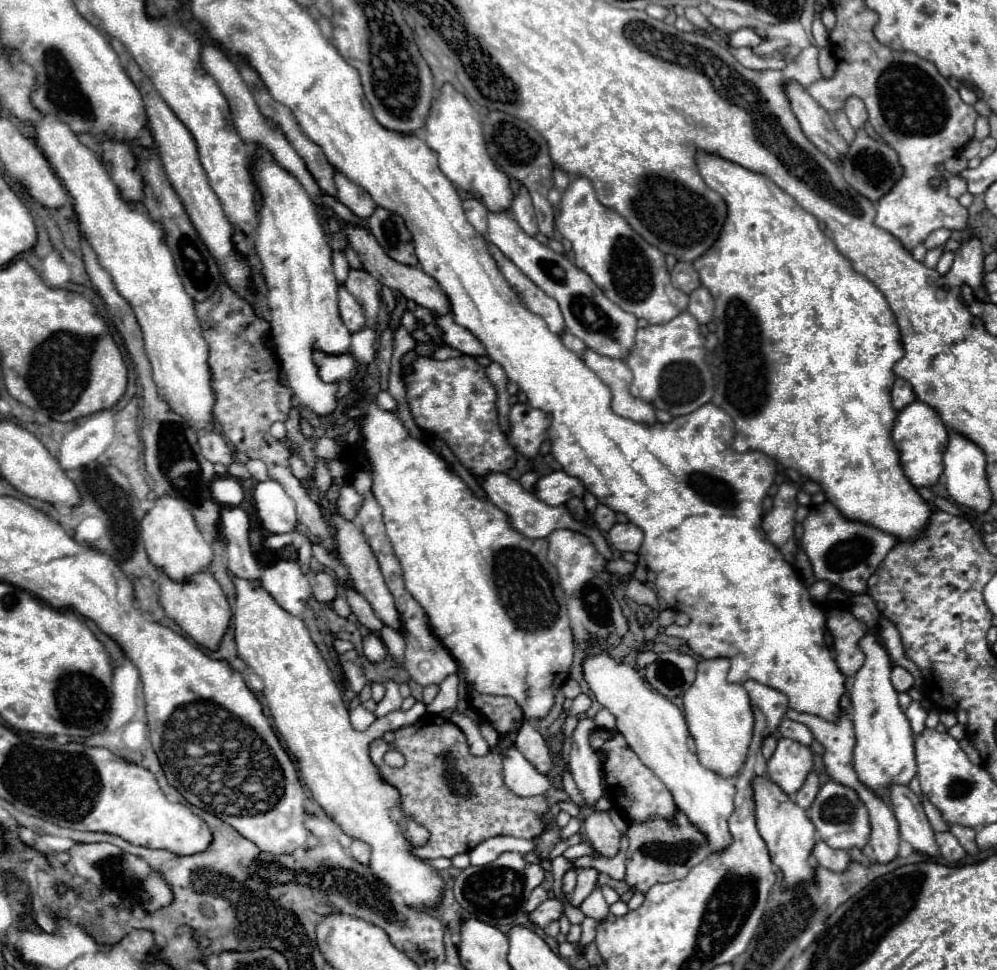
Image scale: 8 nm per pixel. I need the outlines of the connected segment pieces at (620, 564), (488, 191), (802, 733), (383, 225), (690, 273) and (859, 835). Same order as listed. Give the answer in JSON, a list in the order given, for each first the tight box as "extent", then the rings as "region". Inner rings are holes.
[{"extent":[606,558,634,576],"region":[[[618,558],[618,560],[608,560],[608,562],[606,562],[606,572],[626,576],[626,574],[632,574],[632,572],[634,572],[634,564],[632,564],[632,562],[626,562],[626,560],[622,560],[622,558]]]},{"extent":[426,84,514,212],"region":[[[444,84],[440,88],[440,96],[434,100],[430,118],[426,122],[426,144],[438,154],[438,166],[448,176],[448,180],[452,180],[462,190],[480,194],[480,202],[486,204],[488,210],[498,212],[512,206],[514,194],[510,190],[508,176],[496,170],[492,158],[486,152],[482,126],[474,114],[474,108],[452,84]]]},{"extent":[780,718,814,746],"region":[[[784,718],[784,720],[780,722],[780,732],[782,732],[782,736],[792,738],[792,740],[798,740],[798,742],[802,742],[804,746],[810,746],[810,744],[814,742],[814,736],[812,736],[812,732],[808,730],[808,726],[804,726],[804,724],[800,724],[800,722],[794,722],[794,720],[788,720],[788,718]]]},{"extent":[368,206,418,266],"region":[[[378,206],[374,210],[374,214],[368,218],[368,228],[390,258],[394,258],[396,262],[402,262],[402,264],[418,266],[414,246],[410,244],[412,242],[410,230],[406,230],[402,216],[394,214],[390,210],[382,210]]]},{"extent":[670,262,700,294],"region":[[[676,262],[676,266],[670,272],[674,286],[678,286],[682,292],[690,294],[692,290],[696,290],[700,286],[700,278],[698,272],[694,270],[694,266],[690,262]]]},{"extent":[808,780,870,850],"region":[[[832,780],[826,782],[820,788],[818,796],[814,798],[812,806],[808,808],[808,818],[816,826],[820,838],[832,848],[842,848],[842,850],[848,850],[852,846],[862,848],[868,842],[868,834],[870,834],[868,812],[866,812],[866,806],[862,804],[862,800],[858,798],[858,794],[852,788],[846,788],[842,784],[832,782]]]}]

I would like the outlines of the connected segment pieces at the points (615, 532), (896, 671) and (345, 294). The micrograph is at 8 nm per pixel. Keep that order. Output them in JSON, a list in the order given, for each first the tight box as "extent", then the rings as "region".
[{"extent":[608,524,642,552],"region":[[[614,524],[608,532],[608,542],[618,552],[636,552],[642,544],[642,530],[634,524]]]},{"extent":[892,666,914,692],"region":[[[900,666],[892,668],[892,684],[894,684],[894,688],[898,692],[906,692],[908,688],[912,688],[912,682],[914,682],[914,678],[912,678],[912,674],[908,670],[904,670]]]},{"extent":[338,286,366,334],"region":[[[340,286],[338,296],[340,296],[340,318],[342,318],[344,326],[352,334],[362,332],[366,328],[366,316],[364,316],[362,306],[358,304],[358,300],[344,286]]]}]

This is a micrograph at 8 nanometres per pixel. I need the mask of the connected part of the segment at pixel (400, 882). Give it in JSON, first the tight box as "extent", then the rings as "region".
{"extent":[230,576,444,908],"region":[[[230,576],[230,578],[236,586],[236,606],[234,606],[232,620],[234,620],[234,638],[236,638],[238,654],[264,683],[263,700],[270,711],[273,726],[288,746],[288,750],[298,758],[302,780],[310,788],[314,800],[322,806],[322,810],[328,816],[332,816],[340,824],[342,832],[346,832],[348,836],[360,838],[372,846],[372,858],[370,858],[372,872],[390,890],[402,894],[402,898],[408,906],[414,906],[414,908],[436,906],[442,896],[444,882],[430,864],[422,862],[418,856],[414,856],[410,852],[410,844],[408,844],[408,842],[424,844],[428,840],[428,832],[424,826],[420,826],[414,820],[410,820],[408,816],[404,816],[404,812],[400,810],[398,790],[392,788],[390,784],[386,784],[384,780],[380,780],[380,774],[368,756],[368,746],[372,744],[372,740],[384,736],[384,732],[388,732],[388,730],[398,730],[402,726],[418,722],[426,714],[424,702],[416,702],[408,712],[396,710],[384,718],[378,718],[376,732],[370,732],[370,730],[356,732],[350,726],[348,708],[342,700],[342,694],[340,694],[336,682],[334,682],[334,676],[332,676],[328,664],[324,662],[324,658],[320,656],[316,644],[312,642],[306,624],[298,616],[286,614],[286,610],[282,610],[282,606],[278,606],[278,602],[274,602],[274,598],[270,598],[270,594],[266,594],[266,590],[262,590],[260,580],[244,580],[244,578],[236,578],[236,576]]]}

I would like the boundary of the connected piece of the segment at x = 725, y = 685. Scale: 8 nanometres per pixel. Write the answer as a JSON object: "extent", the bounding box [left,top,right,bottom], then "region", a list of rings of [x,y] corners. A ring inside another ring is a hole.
{"extent":[684,658,752,776],"region":[[[702,658],[696,666],[696,678],[684,692],[684,710],[688,732],[696,742],[700,762],[720,776],[734,776],[746,762],[752,738],[752,708],[746,690],[726,680],[728,658]]]}

